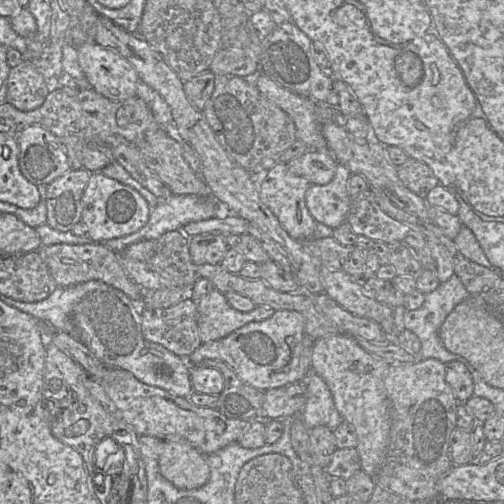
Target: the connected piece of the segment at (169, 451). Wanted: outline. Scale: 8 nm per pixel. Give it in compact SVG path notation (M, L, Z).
M163 441L159 471L166 480L183 490L203 486L210 475L205 455L193 445L178 441Z

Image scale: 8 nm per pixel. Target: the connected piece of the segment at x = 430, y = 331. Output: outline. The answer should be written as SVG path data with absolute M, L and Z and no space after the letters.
M453 275L446 282L440 283L434 291L425 294L425 301L419 309L401 311L401 319L404 329L414 333L421 342L421 350L418 355L419 359L432 358L443 363L454 361L459 362L459 357L457 357L457 355L449 355L448 351L445 349L439 349L438 330L455 306L467 299L469 296L469 292L466 290L460 279L456 275Z

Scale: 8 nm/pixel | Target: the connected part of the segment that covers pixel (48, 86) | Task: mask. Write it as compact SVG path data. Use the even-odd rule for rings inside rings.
M28 61L11 67L5 83L5 102L18 110L39 108L46 96L57 89L56 80L46 80Z

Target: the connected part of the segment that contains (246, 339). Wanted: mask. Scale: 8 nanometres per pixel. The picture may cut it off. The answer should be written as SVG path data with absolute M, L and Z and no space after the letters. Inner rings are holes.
M276 310L274 314L258 322L250 322L217 341L201 344L185 358L190 367L206 359L224 362L245 384L262 391L281 388L302 381L311 369L303 338L306 321L299 312Z

